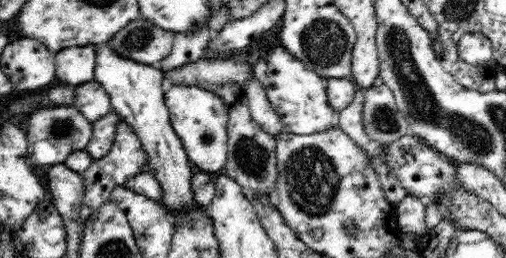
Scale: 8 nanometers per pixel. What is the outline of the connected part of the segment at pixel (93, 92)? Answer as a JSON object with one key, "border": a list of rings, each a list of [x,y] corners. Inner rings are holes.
{"border":[[[93,79],[90,82],[76,85],[73,105],[91,122],[106,116],[113,110],[111,98],[99,82]]]}

